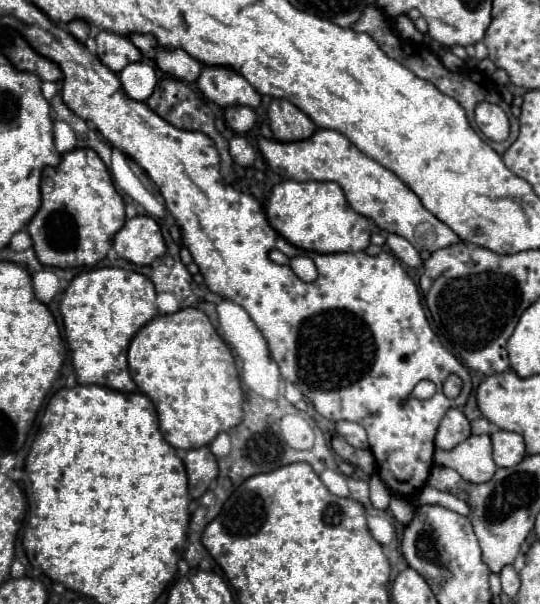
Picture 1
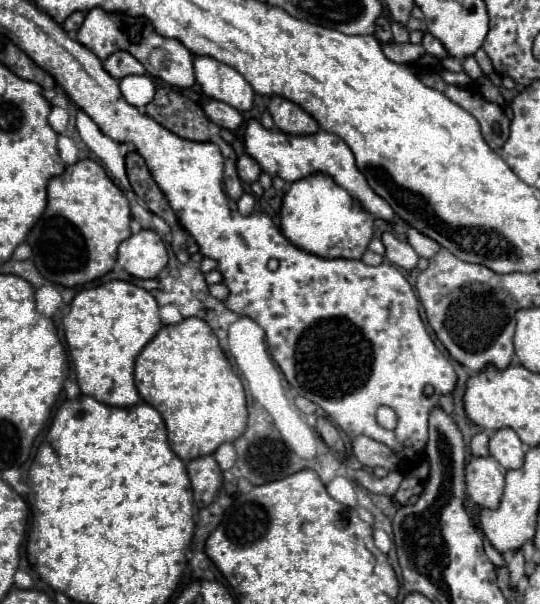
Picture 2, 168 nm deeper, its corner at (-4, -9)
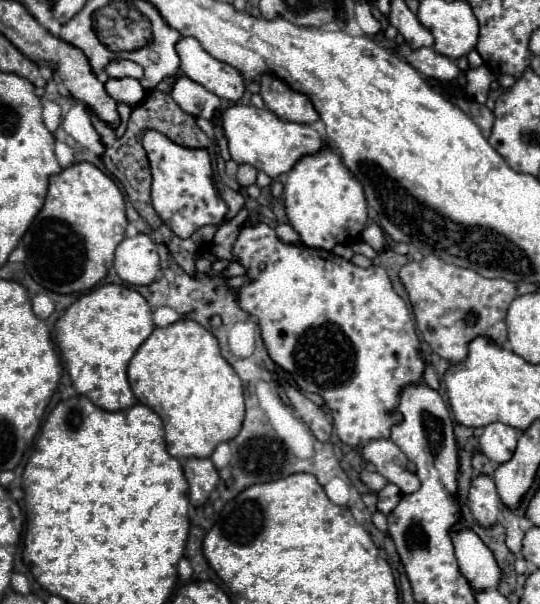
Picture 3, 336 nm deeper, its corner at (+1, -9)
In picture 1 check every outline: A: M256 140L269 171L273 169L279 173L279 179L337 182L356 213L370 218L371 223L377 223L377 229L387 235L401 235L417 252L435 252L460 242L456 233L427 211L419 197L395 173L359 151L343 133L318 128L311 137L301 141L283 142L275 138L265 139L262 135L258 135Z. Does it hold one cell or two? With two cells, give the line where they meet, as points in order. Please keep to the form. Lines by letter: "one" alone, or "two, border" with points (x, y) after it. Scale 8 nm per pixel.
A: one

